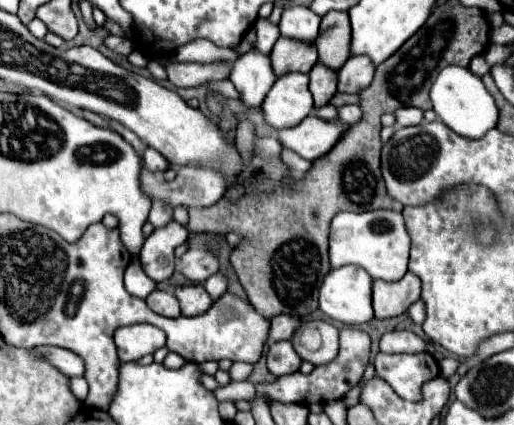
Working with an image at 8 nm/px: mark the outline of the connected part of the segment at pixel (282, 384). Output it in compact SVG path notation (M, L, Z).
M343 327L341 329L341 347L339 355L325 365L315 367L309 375L303 373L291 373L291 375L281 375L271 383L263 383L263 399L273 399L279 403L299 403L299 405L311 405L311 403L329 403L333 399L341 399L351 391L359 379L365 373L365 367L369 365L369 353L371 353L371 337L365 331L353 329L353 327Z

